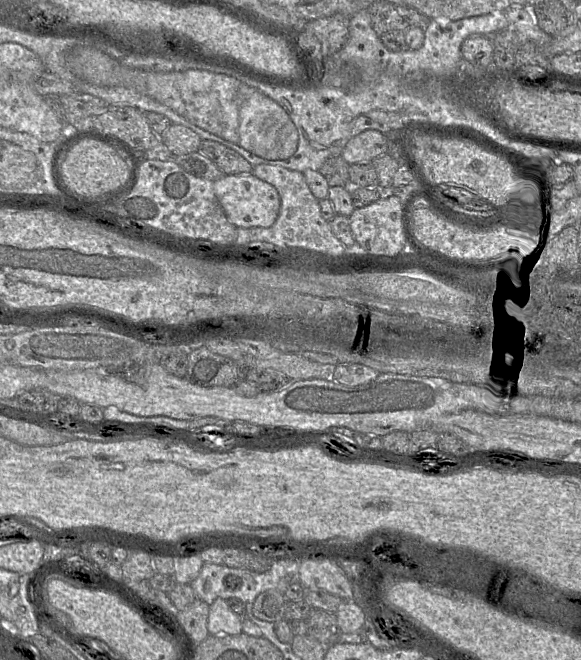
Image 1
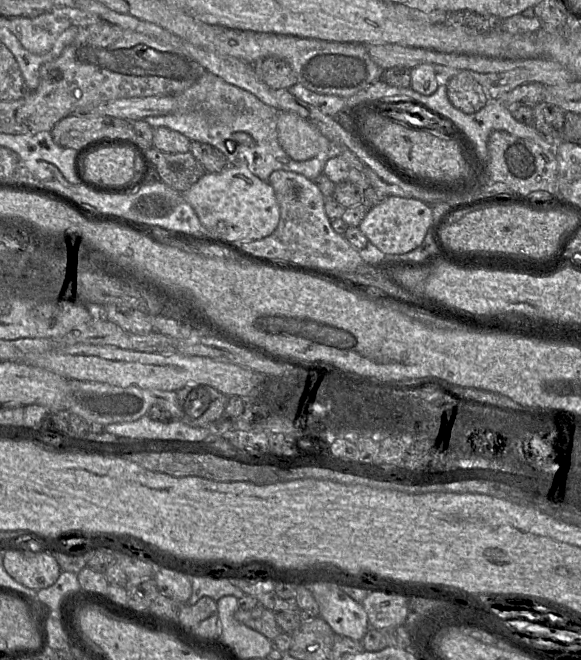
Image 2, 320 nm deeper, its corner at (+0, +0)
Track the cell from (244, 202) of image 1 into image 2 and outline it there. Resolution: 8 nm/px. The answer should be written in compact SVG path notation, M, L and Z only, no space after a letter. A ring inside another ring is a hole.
M245 164L229 165L217 173L205 173L187 191L179 192L193 208L200 222L212 237L229 242L260 240L271 235L278 227L280 208L272 186L254 175Z

